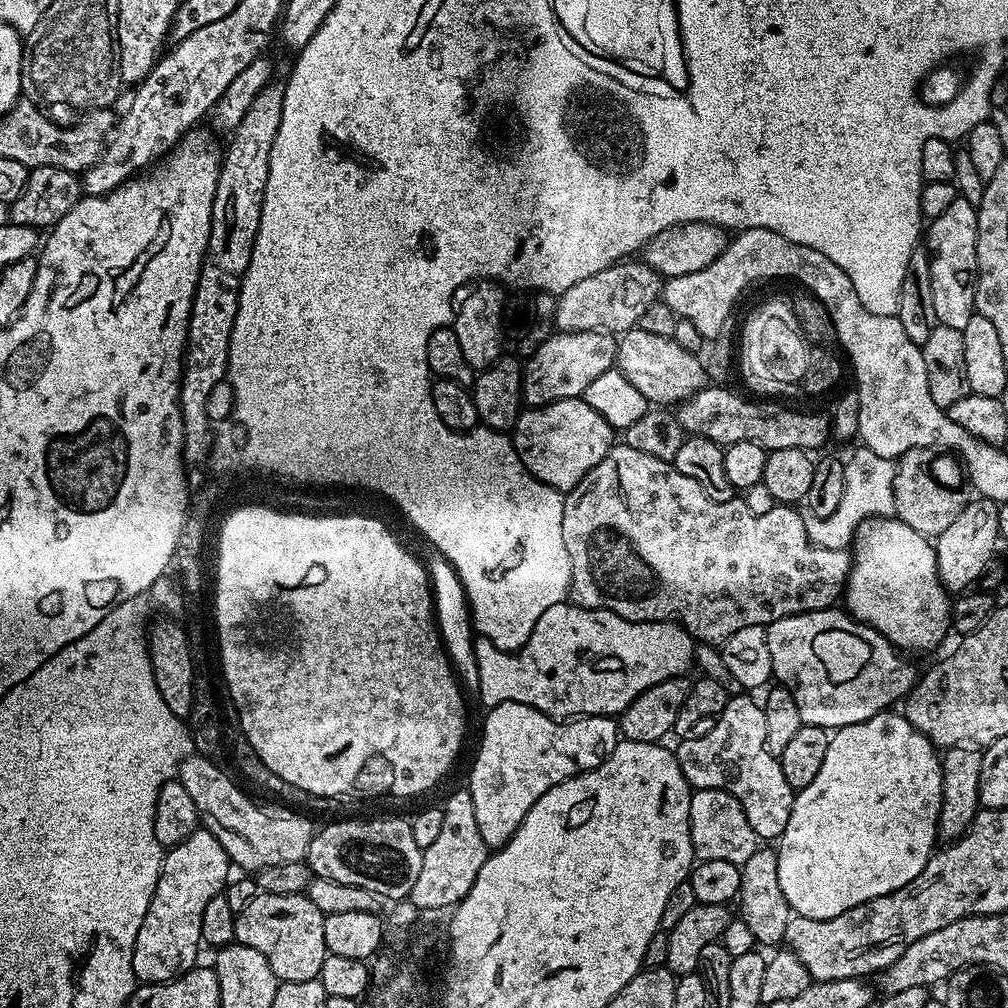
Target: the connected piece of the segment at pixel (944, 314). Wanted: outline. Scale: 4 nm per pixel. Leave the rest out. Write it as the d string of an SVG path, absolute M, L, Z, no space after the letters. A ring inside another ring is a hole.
M956 199L926 228L930 278L934 282L934 314L937 324L964 329L976 312L976 263L978 262L977 205Z

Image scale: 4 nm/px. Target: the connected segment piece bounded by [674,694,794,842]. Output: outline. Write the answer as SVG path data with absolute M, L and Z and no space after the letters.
M733 695L726 710L704 730L709 732L701 731L681 739L674 751L682 774L693 789L717 788L738 798L756 837L764 842L776 842L786 830L786 822L790 822L794 789L786 782L778 757L770 754L766 746L764 709L748 696L751 695Z

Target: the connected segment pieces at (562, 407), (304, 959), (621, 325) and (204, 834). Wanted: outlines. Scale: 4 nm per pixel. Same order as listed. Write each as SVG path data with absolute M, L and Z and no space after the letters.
M582 398L559 400L541 408L525 407L511 429L512 444L520 461L535 480L567 494L614 446L614 430L594 406Z
M257 894L236 914L235 943L245 944L270 962L277 981L306 982L315 980L322 970L324 957L329 955L326 934L322 934L324 913L310 902L307 895Z
M643 262L612 264L590 278L582 278L570 290L559 293L556 302L556 327L562 332L611 332L623 334L637 327L646 306L661 299L662 278Z
M203 826L197 827L196 832L190 834L190 838L186 838L181 844L175 844L174 847L165 851L154 898L150 902L150 910L146 910L142 930L138 930L138 938L134 942L132 965L137 981L148 986L163 984L197 967L196 955L199 954L200 948L202 949L200 939L202 914L206 911L210 898L219 896L225 891L230 880L228 868L230 869L230 861L226 850L222 850L222 842L218 842L218 838L214 838L214 834L210 834Z

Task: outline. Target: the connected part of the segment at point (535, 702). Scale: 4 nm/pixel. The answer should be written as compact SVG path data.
M565 602L554 606L551 612L542 614L530 634L530 638L525 642L524 647L515 652L503 652L501 648L495 648L489 640L480 638L475 641L475 652L478 666L478 682L480 690L478 699L484 703L485 709L496 708L506 702L518 702L530 706L534 710L544 712L553 718L579 718L581 716L610 716L619 717L620 713L638 698L640 692L645 692L650 686L654 686L663 680L669 680L675 676L684 676L687 668L694 664L694 637L683 624L672 620L627 620L618 614L611 612L609 608L579 608L576 604Z

